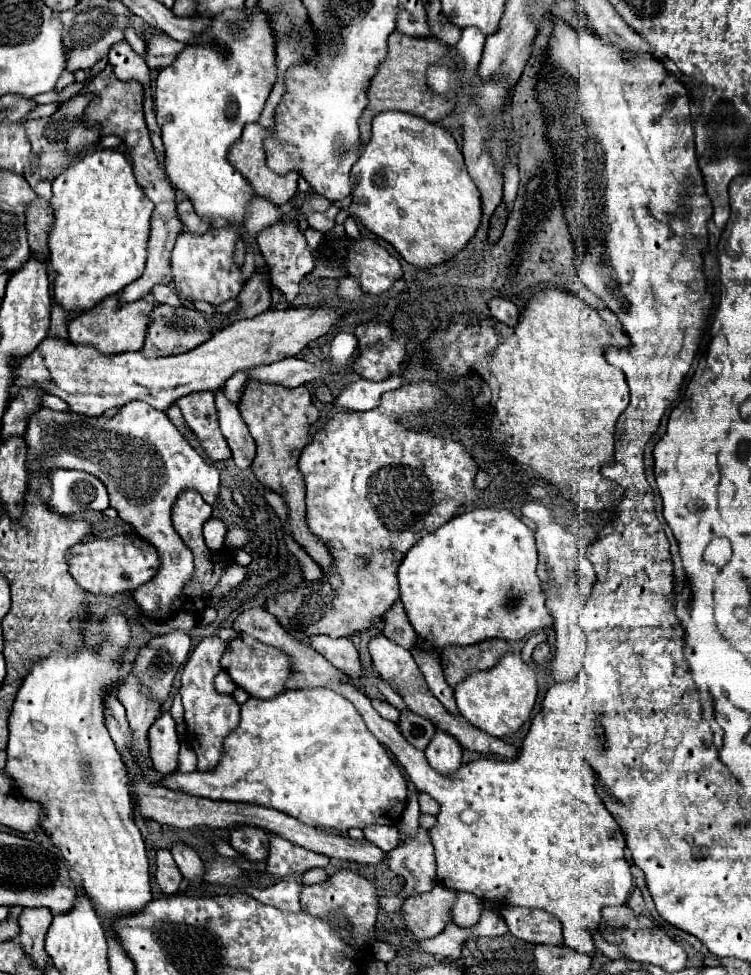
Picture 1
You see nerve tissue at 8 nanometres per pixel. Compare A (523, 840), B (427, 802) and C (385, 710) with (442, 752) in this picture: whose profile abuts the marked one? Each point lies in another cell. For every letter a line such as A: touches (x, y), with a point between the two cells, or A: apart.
A: touches (433, 767)
B: apart
C: apart

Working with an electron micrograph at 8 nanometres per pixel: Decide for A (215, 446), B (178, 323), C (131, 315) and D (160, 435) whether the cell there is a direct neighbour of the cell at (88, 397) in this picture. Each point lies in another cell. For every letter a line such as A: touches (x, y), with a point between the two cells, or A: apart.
A: touches (194, 392)
B: touches (177, 353)
C: touches (97, 350)
D: touches (145, 402)

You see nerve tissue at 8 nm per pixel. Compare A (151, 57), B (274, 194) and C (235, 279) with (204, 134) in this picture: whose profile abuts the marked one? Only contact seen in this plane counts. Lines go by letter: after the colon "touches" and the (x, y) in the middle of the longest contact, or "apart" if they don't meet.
A: touches (175, 59)
B: touches (232, 164)
C: touches (225, 225)

